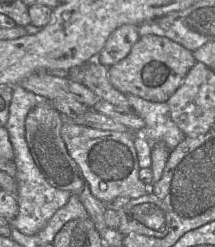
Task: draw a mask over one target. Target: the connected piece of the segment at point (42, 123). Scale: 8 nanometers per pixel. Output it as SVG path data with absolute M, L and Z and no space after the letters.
M41 100L30 110L25 120L25 138L30 154L46 181L55 188L78 196L97 230L103 231L108 228L104 220L105 203L92 195L82 171L68 153L60 134L63 122L64 116L48 100Z

